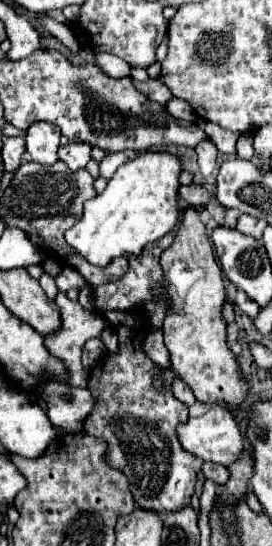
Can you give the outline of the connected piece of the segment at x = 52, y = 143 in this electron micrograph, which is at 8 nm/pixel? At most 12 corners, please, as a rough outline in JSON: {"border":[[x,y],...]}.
{"border":[[36,121],[26,129],[32,161],[58,161],[60,127]]}

